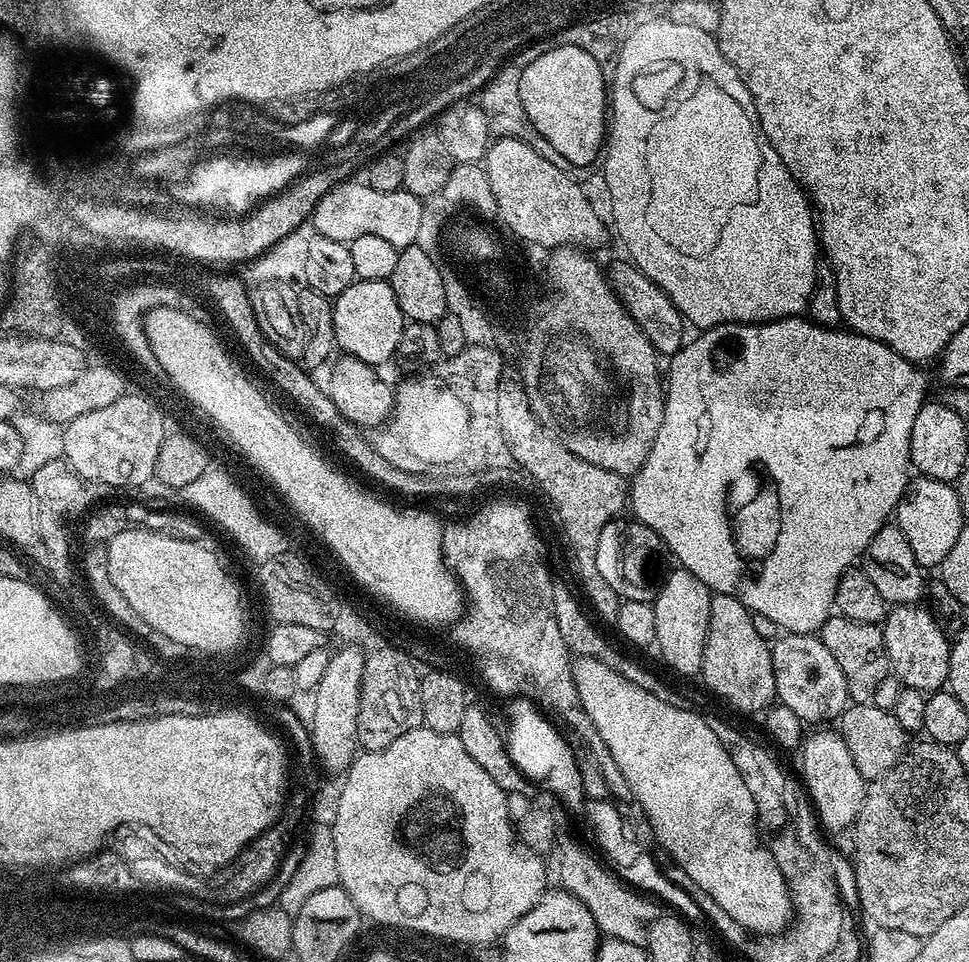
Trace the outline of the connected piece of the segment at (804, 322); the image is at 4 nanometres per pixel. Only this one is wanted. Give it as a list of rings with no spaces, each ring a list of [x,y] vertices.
[[[803,315],[787,316],[781,320],[770,320],[763,324],[719,324],[713,328],[705,328],[699,333],[697,340],[689,339],[684,347],[679,348],[675,354],[670,357],[666,364],[666,391],[665,396],[665,414],[663,415],[662,426],[658,429],[658,436],[654,441],[654,446],[650,449],[650,454],[646,457],[646,462],[642,463],[636,475],[630,480],[630,512],[632,512],[637,521],[654,530],[658,538],[662,538],[665,549],[669,553],[676,555],[675,563],[681,568],[685,568],[694,578],[701,580],[713,594],[722,596],[733,596],[738,598],[755,615],[765,616],[769,619],[770,625],[778,626],[785,633],[794,634],[816,634],[819,633],[823,624],[828,621],[829,616],[833,615],[836,602],[836,591],[838,582],[844,576],[849,568],[853,567],[863,557],[865,550],[870,546],[874,534],[882,530],[885,524],[893,519],[898,502],[904,497],[905,490],[908,489],[910,479],[910,461],[908,458],[908,439],[910,430],[914,430],[914,418],[918,418],[918,410],[926,402],[924,391],[928,384],[924,381],[923,367],[917,366],[913,361],[902,358],[890,346],[878,342],[874,338],[866,338],[862,334],[851,330],[841,330],[837,328],[824,328],[821,324],[814,324]]]

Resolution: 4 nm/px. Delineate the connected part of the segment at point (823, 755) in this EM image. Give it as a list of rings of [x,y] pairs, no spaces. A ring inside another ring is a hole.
[[[828,729],[812,730],[805,735],[799,749],[800,768],[804,771],[802,783],[807,789],[808,799],[815,809],[819,825],[825,833],[835,834],[856,822],[862,810],[866,781],[854,766],[846,742],[839,731]],[[820,731],[821,732],[816,732]]]

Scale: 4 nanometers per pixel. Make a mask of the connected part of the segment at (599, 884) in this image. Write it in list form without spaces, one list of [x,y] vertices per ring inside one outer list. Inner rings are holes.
[[[565,832],[557,840],[554,854],[558,860],[561,887],[582,902],[591,912],[597,929],[607,937],[642,946],[647,943],[649,928],[656,920],[655,901],[626,885],[607,865],[593,856],[572,836]]]

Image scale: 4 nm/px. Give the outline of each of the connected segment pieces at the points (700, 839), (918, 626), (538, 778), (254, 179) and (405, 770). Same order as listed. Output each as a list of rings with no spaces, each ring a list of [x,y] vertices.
[[[585,656],[577,659],[572,665],[572,672],[574,686],[577,687],[581,706],[584,707],[586,714],[594,722],[598,734],[602,734],[602,742],[606,742],[606,750],[610,750],[614,762],[618,762],[618,770],[622,770],[635,803],[640,803],[641,810],[648,815],[648,824],[652,827],[657,842],[668,851],[665,853],[675,864],[682,866],[682,870],[686,870],[686,874],[690,874],[690,878],[694,878],[694,882],[698,882],[698,886],[702,886],[702,890],[706,890],[706,894],[710,894],[710,898],[714,898],[715,902],[718,902],[718,905],[722,906],[722,909],[726,910],[726,913],[730,914],[735,922],[740,923],[748,934],[761,932],[760,936],[765,938],[773,934],[783,933],[789,927],[794,916],[792,894],[788,890],[788,883],[782,878],[782,872],[778,870],[778,864],[774,862],[769,845],[765,841],[764,844],[760,841],[762,832],[757,823],[754,798],[750,796],[750,791],[746,790],[746,785],[743,782],[742,774],[738,772],[738,767],[734,766],[734,762],[730,760],[728,745],[722,739],[721,733],[716,733],[698,713],[691,712],[690,709],[686,708],[687,706],[672,705],[670,702],[660,701],[654,694],[644,690],[642,686],[630,682],[618,670],[606,666],[605,662],[594,657]]]
[[[916,604],[895,605],[885,615],[882,621],[884,629],[884,641],[886,642],[886,654],[890,665],[891,675],[899,678],[901,685],[905,688],[913,688],[925,694],[939,692],[948,683],[948,671],[950,670],[950,636],[943,632],[936,621],[935,616],[927,607]]]
[[[513,697],[507,704],[512,720],[508,724],[508,730],[505,729],[504,737],[511,760],[526,774],[528,780],[555,795],[565,807],[577,807],[583,801],[586,789],[571,743],[565,736],[563,738],[555,723],[541,712],[539,705],[531,697]]]
[[[300,152],[278,154],[268,158],[234,158],[232,156],[208,156],[188,184],[184,184],[176,194],[186,202],[200,202],[213,212],[224,214],[244,214],[264,199],[290,186],[306,171],[307,157]]]
[[[421,726],[402,734],[402,738],[398,738],[395,742],[390,742],[390,746],[386,746],[382,750],[377,752],[361,751],[360,756],[359,764],[356,764],[355,767],[349,764],[343,773],[343,776],[348,779],[348,786],[340,803],[340,817],[336,823],[336,850],[339,852],[340,873],[344,878],[344,889],[356,904],[361,917],[367,913],[372,913],[372,916],[392,916],[392,918],[382,918],[382,920],[392,920],[392,923],[411,925],[412,928],[417,929],[427,929],[428,932],[439,933],[441,936],[452,936],[457,939],[470,938],[470,904],[486,904],[486,900],[533,900],[537,904],[543,898],[546,889],[549,887],[548,872],[544,869],[545,857],[541,853],[530,850],[520,841],[517,829],[514,827],[514,821],[508,815],[508,807],[506,806],[508,793],[502,790],[502,786],[498,786],[498,782],[494,782],[494,778],[490,778],[490,774],[486,774],[486,770],[482,770],[482,766],[478,766],[478,762],[474,762],[474,758],[470,758],[470,754],[466,754],[466,746],[462,746],[459,735],[438,734],[434,730]]]

